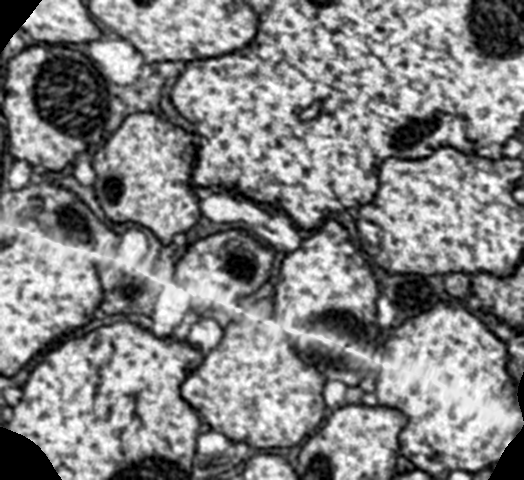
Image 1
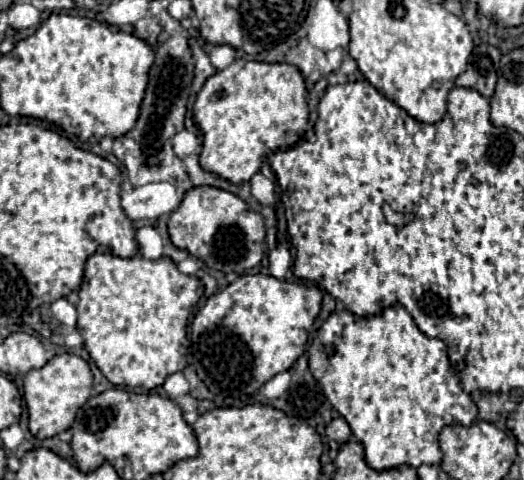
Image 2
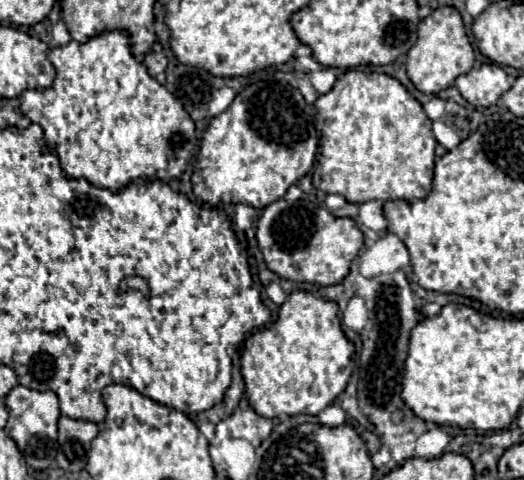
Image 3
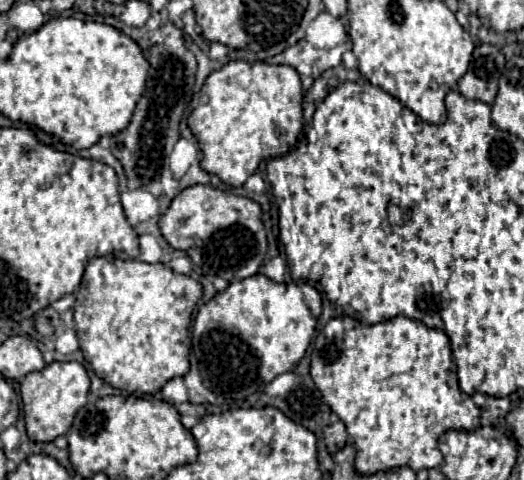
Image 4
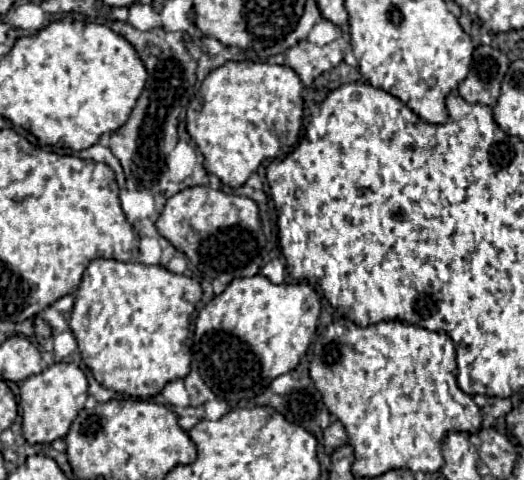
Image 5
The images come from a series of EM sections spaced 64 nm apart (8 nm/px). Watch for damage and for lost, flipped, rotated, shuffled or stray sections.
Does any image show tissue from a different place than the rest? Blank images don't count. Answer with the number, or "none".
none

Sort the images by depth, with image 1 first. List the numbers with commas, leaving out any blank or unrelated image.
1, 2, 3, 4, 5

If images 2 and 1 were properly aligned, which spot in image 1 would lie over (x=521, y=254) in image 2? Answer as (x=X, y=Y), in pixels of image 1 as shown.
(x=417, y=34)

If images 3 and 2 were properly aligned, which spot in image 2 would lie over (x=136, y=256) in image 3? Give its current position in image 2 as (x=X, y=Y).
(x=389, y=246)

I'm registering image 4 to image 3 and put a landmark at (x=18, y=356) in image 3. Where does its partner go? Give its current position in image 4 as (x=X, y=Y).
(x=522, y=167)

